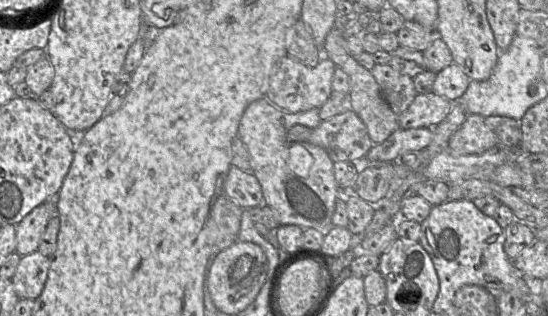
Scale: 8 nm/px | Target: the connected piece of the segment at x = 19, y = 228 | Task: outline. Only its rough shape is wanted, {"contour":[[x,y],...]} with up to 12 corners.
{"contour":[[57,196],[35,207],[16,225],[16,252],[38,251]]}

